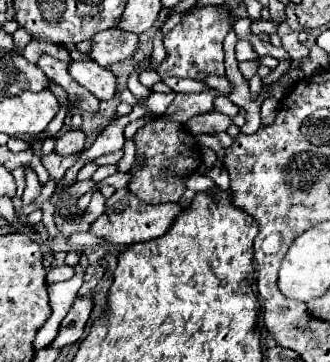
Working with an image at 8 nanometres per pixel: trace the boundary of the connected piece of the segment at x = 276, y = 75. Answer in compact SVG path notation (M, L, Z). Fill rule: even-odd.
M282 60L279 62L279 65L274 69L271 75L268 75L264 79L262 79L262 86L263 85L271 85L279 80L282 74L290 67L291 61Z

